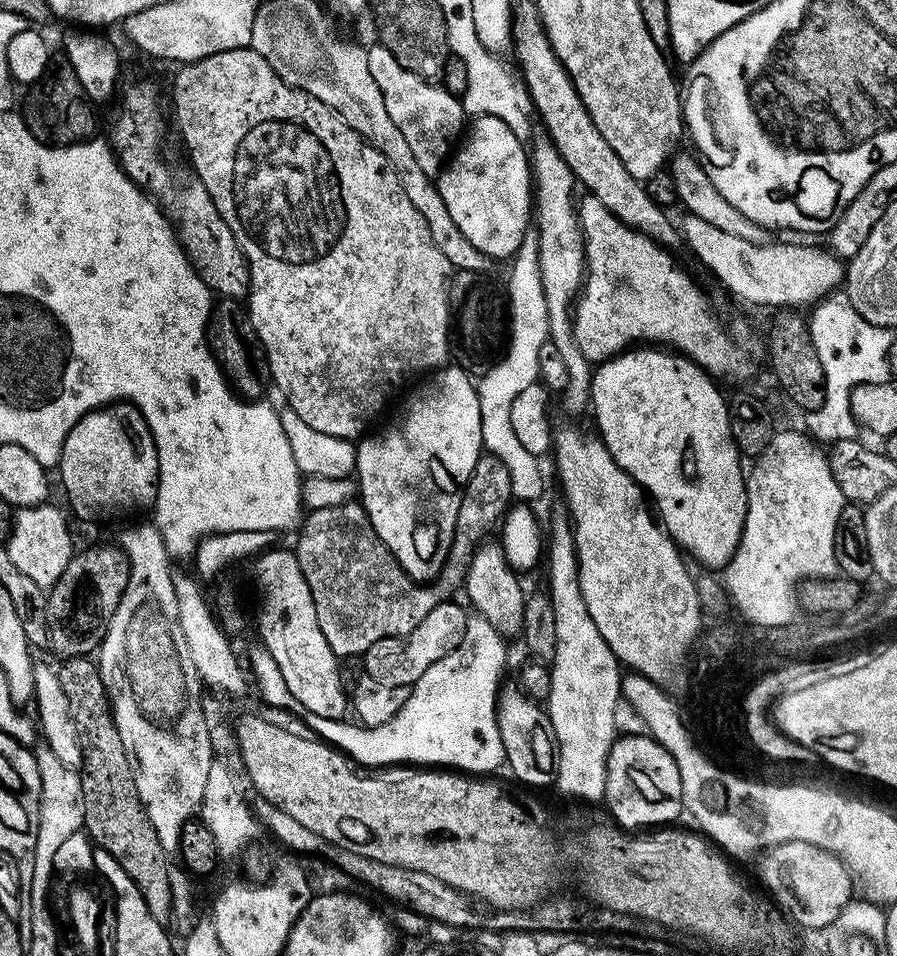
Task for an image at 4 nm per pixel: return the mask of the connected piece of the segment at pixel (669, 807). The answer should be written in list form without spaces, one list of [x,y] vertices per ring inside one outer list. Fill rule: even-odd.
[[[617,735],[608,755],[603,803],[608,804],[615,823],[624,830],[648,830],[651,824],[678,819],[684,812],[684,799],[676,760],[651,735]]]

